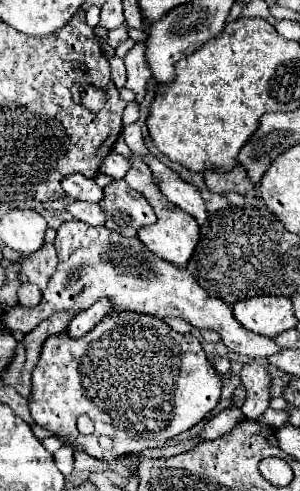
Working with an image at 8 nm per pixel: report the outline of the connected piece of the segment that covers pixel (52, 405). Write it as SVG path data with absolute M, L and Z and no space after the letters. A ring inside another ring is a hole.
M114 311L114 315L106 315L90 333L80 339L72 339L68 331L62 331L44 341L40 359L32 371L28 407L32 419L58 437L64 445L110 461L112 455L162 447L170 437L194 427L218 405L220 391L222 377L208 363L206 353L194 333L176 333L154 315ZM82 413L86 413L94 423L92 435L82 435L76 429L76 419ZM100 435L110 435L114 439L114 449L104 451L98 445Z

